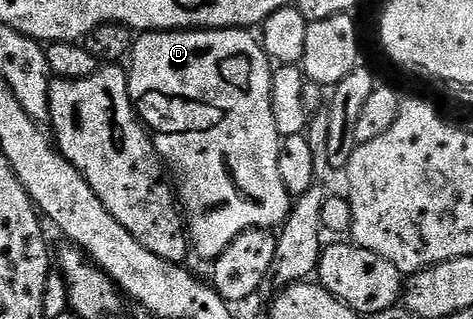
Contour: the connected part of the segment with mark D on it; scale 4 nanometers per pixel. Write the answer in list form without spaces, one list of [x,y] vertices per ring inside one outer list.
[[[169,29],[159,33],[143,32],[133,42],[133,48],[128,54],[128,76],[126,86],[130,92],[130,99],[134,103],[134,111],[139,121],[148,130],[151,141],[154,142],[154,150],[164,162],[173,184],[176,186],[176,197],[180,202],[181,212],[184,214],[184,225],[188,230],[188,241],[192,246],[192,253],[206,263],[213,262],[215,257],[229,247],[232,239],[249,229],[273,230],[281,226],[284,221],[284,209],[282,213],[282,197],[284,190],[280,171],[277,167],[270,169],[262,165],[262,149],[277,146],[280,138],[276,131],[276,119],[272,119],[272,62],[262,49],[261,40],[253,37],[253,32],[244,29]]]

